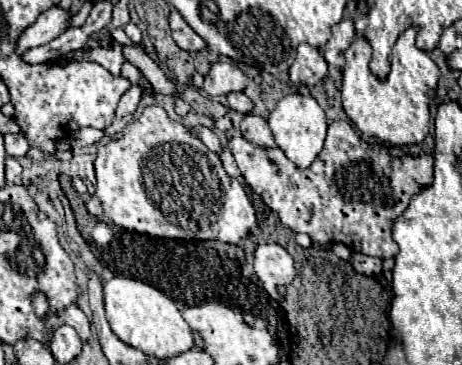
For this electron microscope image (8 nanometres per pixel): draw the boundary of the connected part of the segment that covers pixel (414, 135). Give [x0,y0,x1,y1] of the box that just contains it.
[341,28,439,146]

